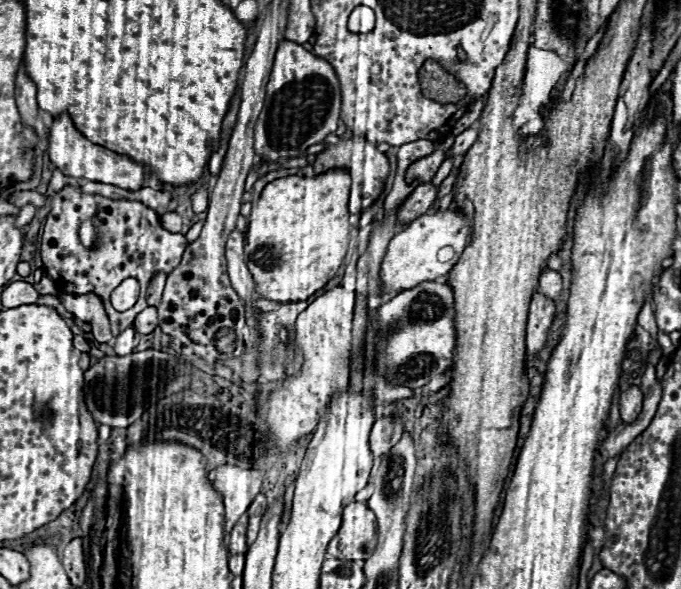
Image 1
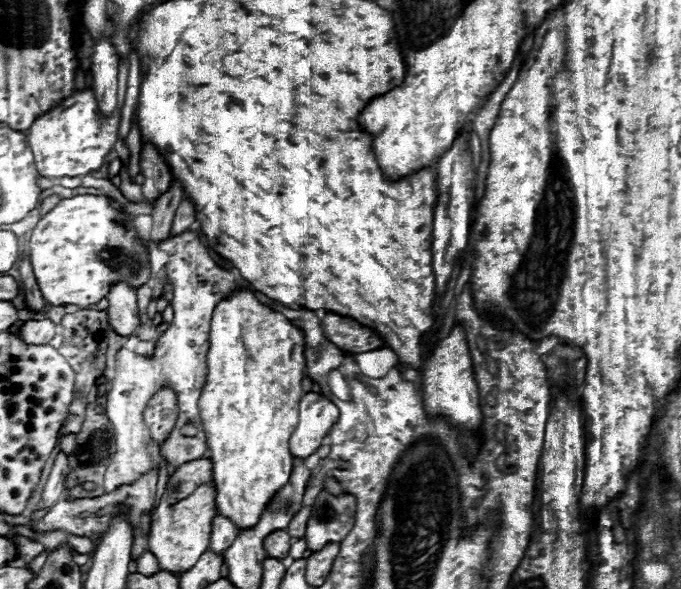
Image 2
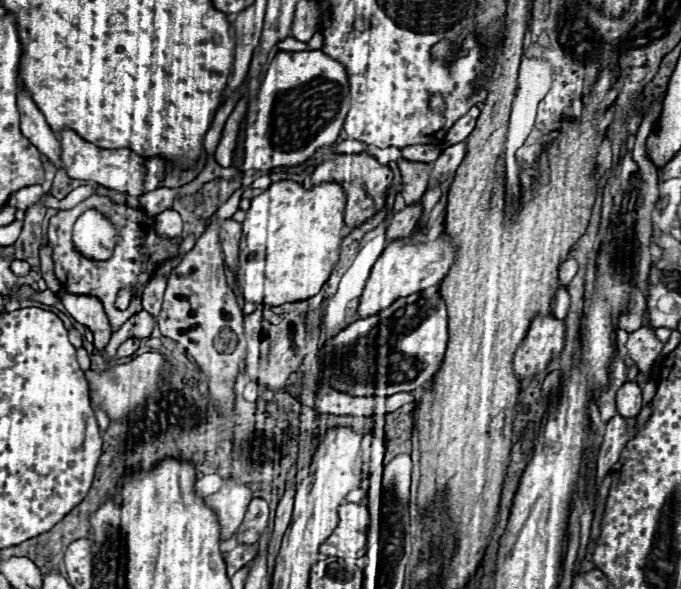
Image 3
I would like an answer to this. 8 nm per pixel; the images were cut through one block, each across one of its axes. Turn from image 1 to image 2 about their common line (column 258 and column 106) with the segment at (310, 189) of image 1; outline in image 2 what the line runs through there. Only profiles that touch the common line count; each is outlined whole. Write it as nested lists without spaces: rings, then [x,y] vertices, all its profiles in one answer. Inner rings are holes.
[[[80,194],[74,198],[60,200],[32,230],[28,242],[28,258],[38,282],[42,296],[54,304],[76,304],[80,308],[88,308],[110,292],[110,286],[116,282],[126,282],[132,288],[140,288],[150,282],[152,266],[150,266],[150,246],[138,238],[136,228],[130,228],[124,222],[126,212],[122,208],[110,206],[106,196]]]

